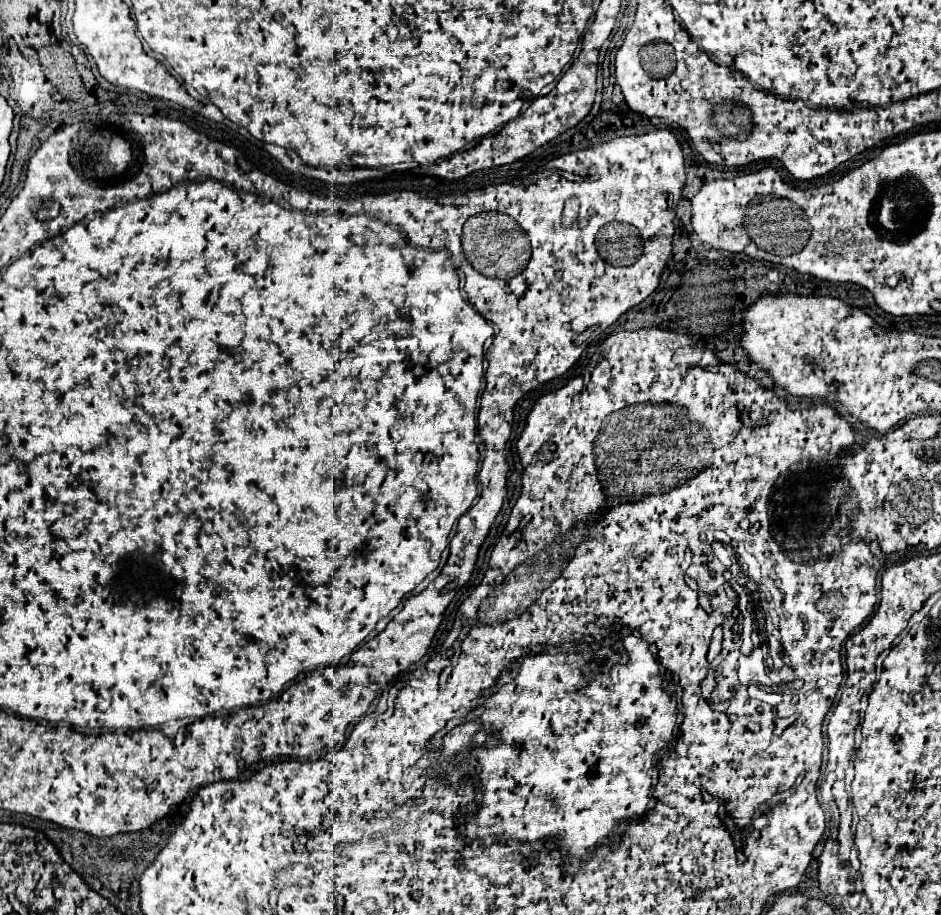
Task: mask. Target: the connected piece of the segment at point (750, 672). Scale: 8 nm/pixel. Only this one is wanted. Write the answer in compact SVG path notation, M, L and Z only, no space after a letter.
M756 648L757 655L742 655L738 662L738 676L744 686L754 684L770 686L771 680L765 673L765 661L753 661L753 659L764 659L763 651Z

